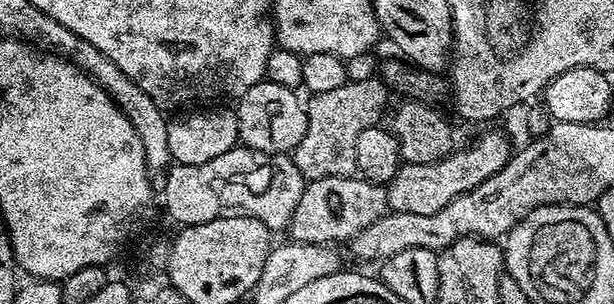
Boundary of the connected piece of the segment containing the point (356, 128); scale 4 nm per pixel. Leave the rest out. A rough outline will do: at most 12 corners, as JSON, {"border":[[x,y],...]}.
{"border":[[376,75],[308,98],[306,182],[357,173],[391,90]]}

